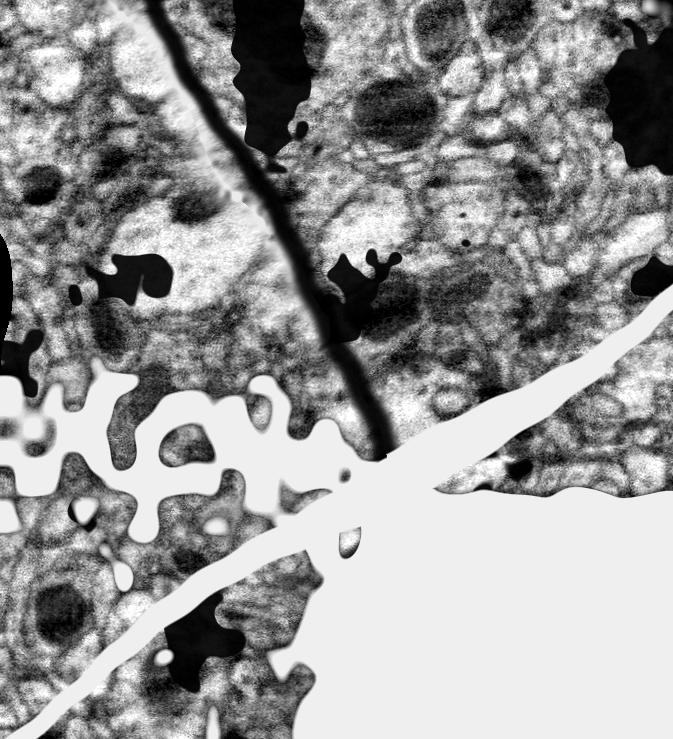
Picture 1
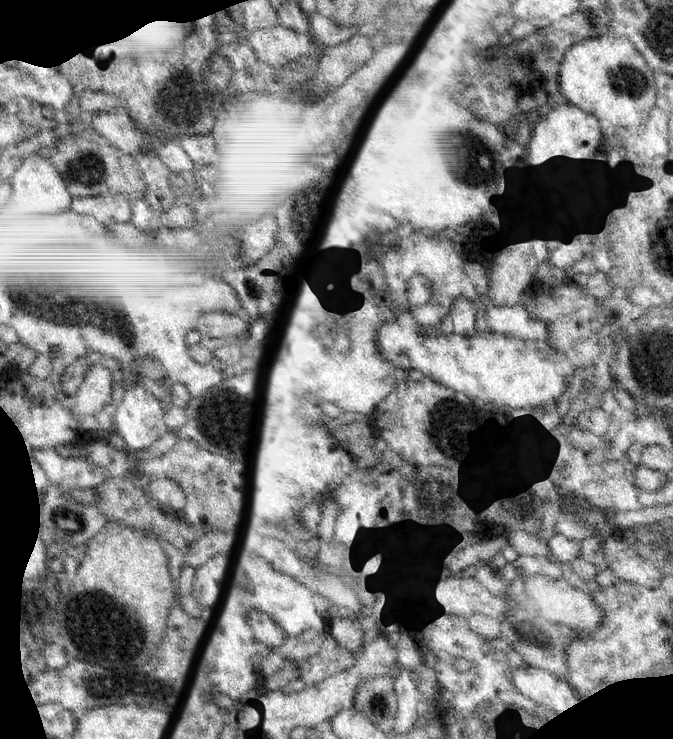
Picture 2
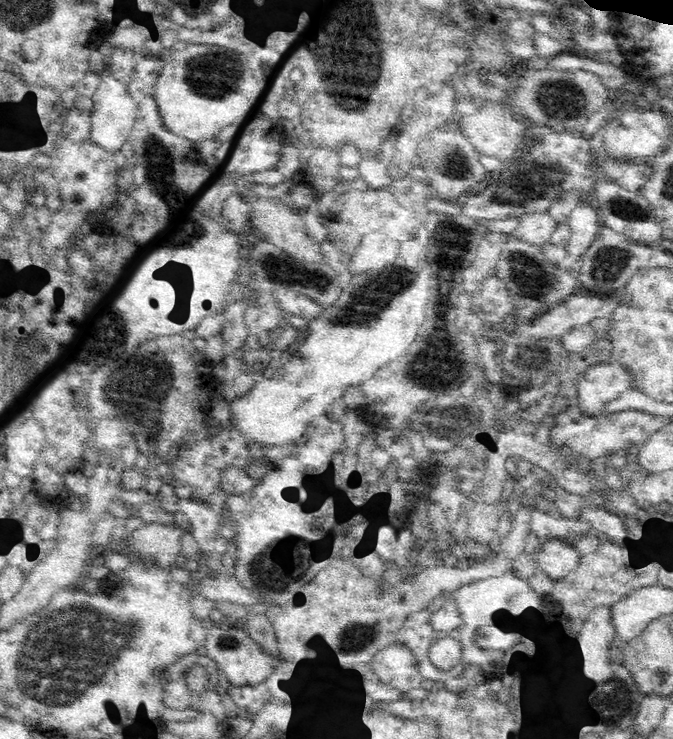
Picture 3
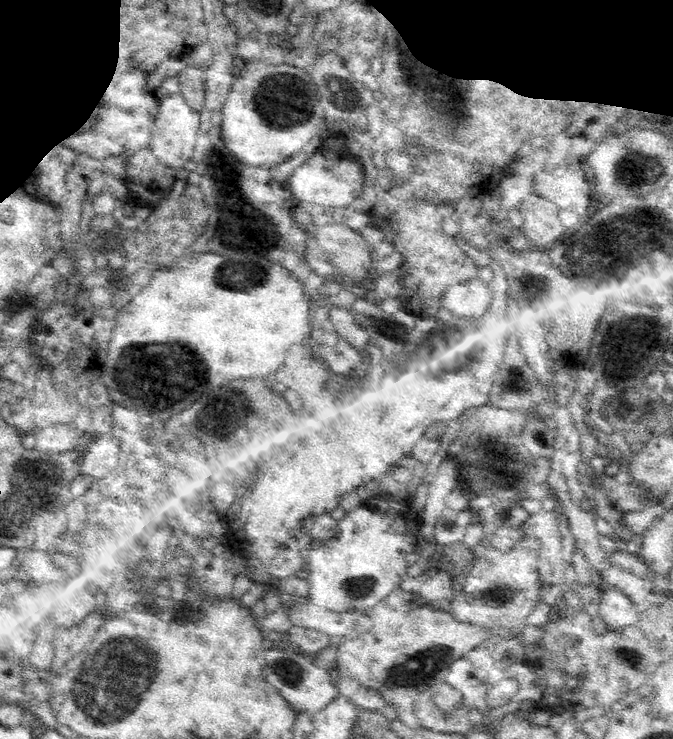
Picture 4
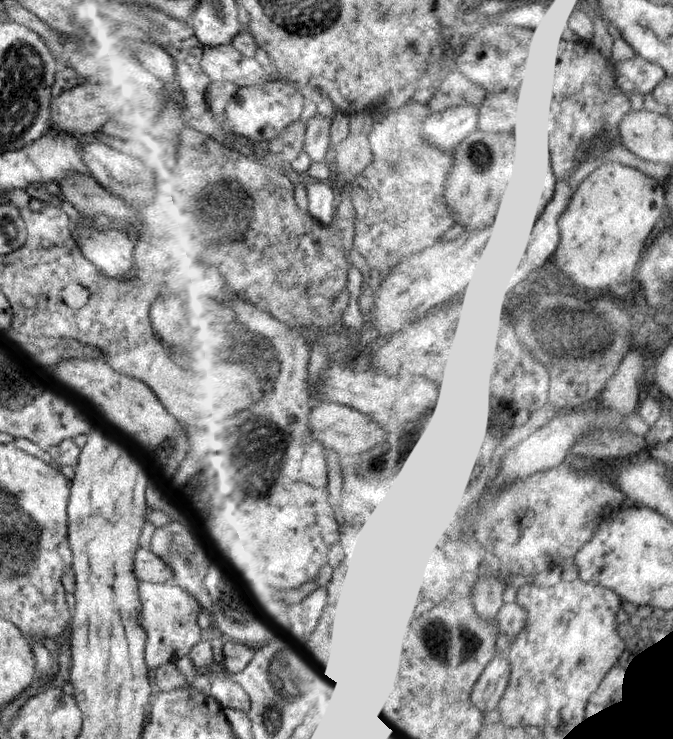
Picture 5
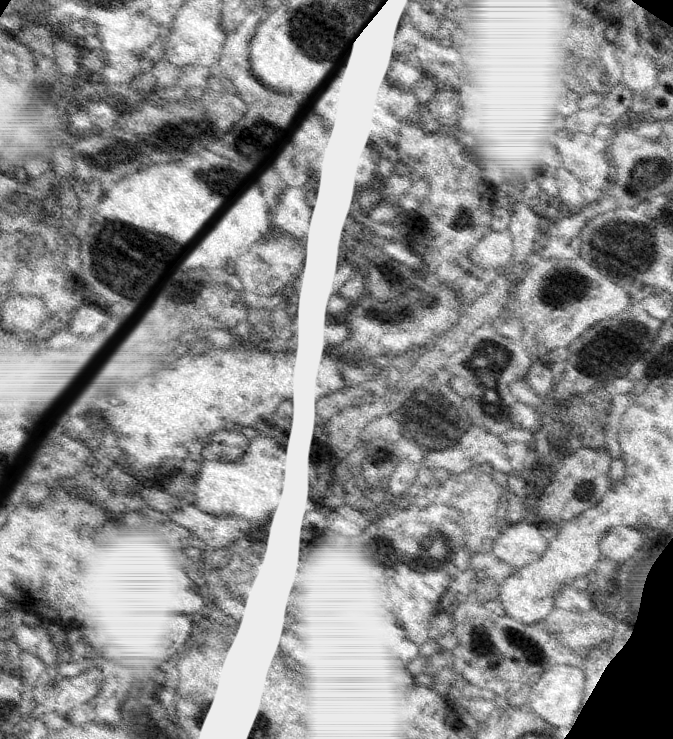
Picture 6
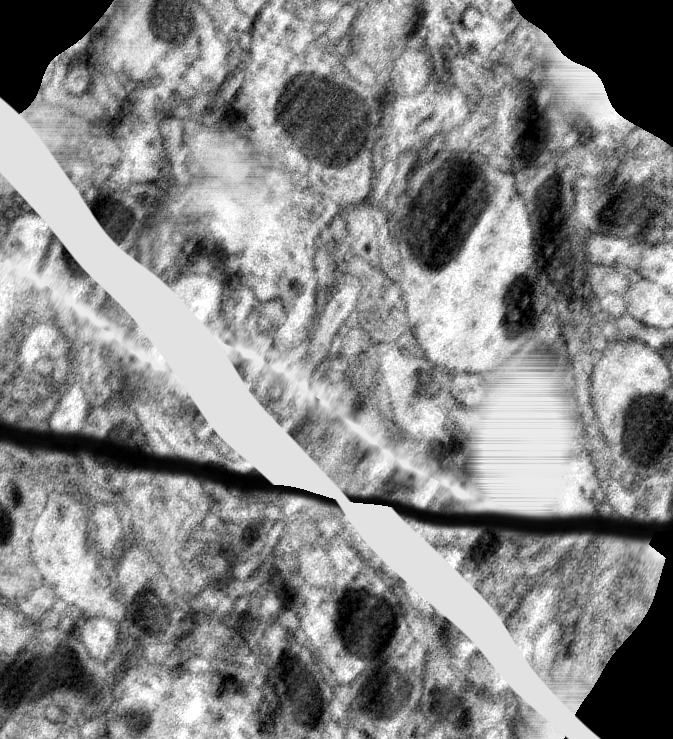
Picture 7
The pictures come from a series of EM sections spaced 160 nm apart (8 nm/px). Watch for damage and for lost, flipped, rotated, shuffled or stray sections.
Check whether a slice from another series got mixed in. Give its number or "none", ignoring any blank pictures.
5

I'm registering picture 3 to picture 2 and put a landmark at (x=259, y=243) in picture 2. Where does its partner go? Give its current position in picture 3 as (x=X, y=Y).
(x=117, y=462)

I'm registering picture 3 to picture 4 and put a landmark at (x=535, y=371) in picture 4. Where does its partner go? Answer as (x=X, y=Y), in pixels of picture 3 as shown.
(x=453, y=325)

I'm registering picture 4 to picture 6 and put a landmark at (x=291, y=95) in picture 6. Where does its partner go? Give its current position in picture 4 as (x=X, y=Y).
(x=263, y=177)

